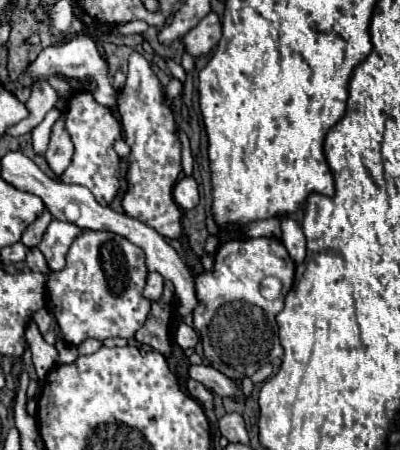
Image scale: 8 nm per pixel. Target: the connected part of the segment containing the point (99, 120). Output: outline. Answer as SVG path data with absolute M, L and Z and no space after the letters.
M83 92L71 98L65 126L75 144L75 154L69 168L63 172L61 180L65 184L85 186L93 192L99 204L109 204L119 190L119 178L117 178L119 156L113 150L113 142L121 138L121 124L117 122L117 118L111 114L109 108L97 104L89 92Z

